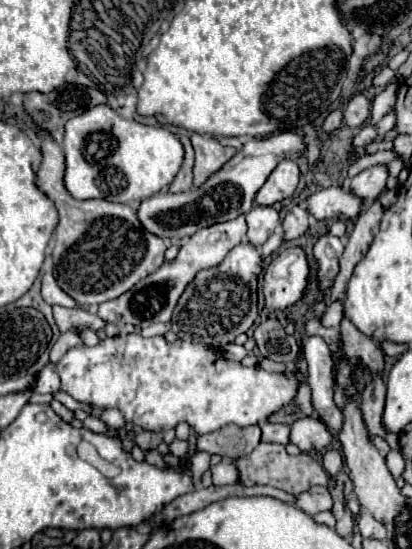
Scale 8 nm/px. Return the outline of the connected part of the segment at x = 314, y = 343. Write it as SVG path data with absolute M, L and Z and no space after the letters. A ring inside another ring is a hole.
M309 336L303 344L303 356L309 364L307 382L313 390L313 408L329 428L341 432L343 414L333 402L333 360L327 342L321 336Z

